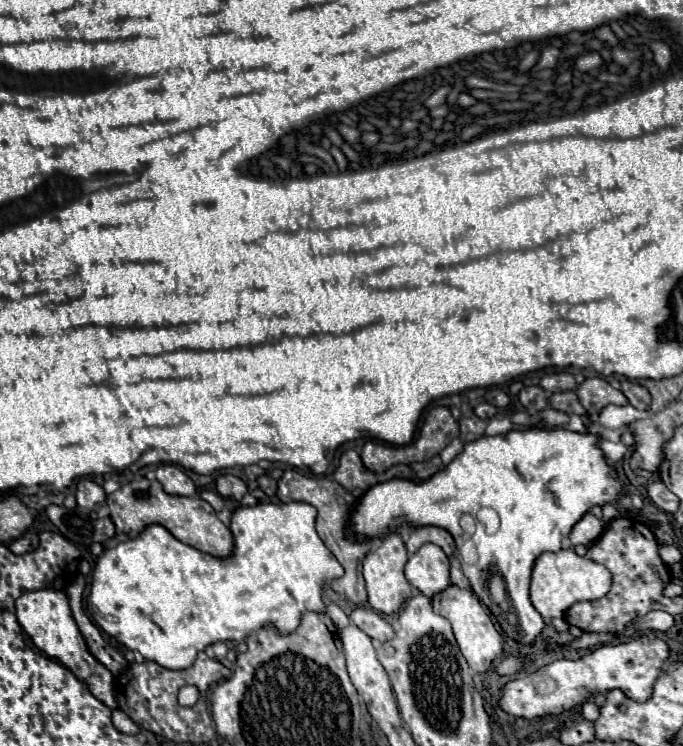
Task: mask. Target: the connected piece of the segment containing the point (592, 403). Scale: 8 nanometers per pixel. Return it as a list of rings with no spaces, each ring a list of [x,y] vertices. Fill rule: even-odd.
[[[586,379],[578,389],[576,395],[580,397],[580,403],[588,411],[590,417],[596,417],[606,405],[626,405],[628,399],[624,397],[622,391],[614,389],[610,383],[604,379]]]

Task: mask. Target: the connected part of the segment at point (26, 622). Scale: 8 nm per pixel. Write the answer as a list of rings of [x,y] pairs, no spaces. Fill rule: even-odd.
[[[40,589],[40,591],[22,593],[16,599],[16,617],[18,617],[20,627],[28,633],[28,637],[32,639],[32,643],[40,651],[44,651],[48,657],[58,659],[64,667],[68,667],[82,683],[88,685],[90,693],[96,699],[104,701],[104,705],[108,705],[110,709],[118,709],[116,697],[114,697],[114,677],[102,663],[98,663],[90,655],[90,651],[86,647],[86,641],[84,641],[76,621],[72,617],[72,611],[70,611],[70,605],[68,605],[68,597],[62,591]]]

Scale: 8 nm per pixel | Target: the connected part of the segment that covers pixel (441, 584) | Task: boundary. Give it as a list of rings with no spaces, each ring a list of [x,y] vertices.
[[[422,545],[406,563],[406,579],[426,597],[432,597],[450,585],[448,569],[450,561],[438,545]]]

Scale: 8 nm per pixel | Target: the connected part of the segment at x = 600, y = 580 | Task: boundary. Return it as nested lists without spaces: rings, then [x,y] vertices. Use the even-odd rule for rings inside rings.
[[[560,549],[556,553],[542,553],[536,559],[534,571],[532,571],[532,585],[530,585],[530,601],[536,607],[536,611],[544,619],[564,617],[568,607],[572,607],[578,601],[596,601],[608,593],[612,585],[612,575],[604,565],[580,557],[574,553],[574,549]]]

